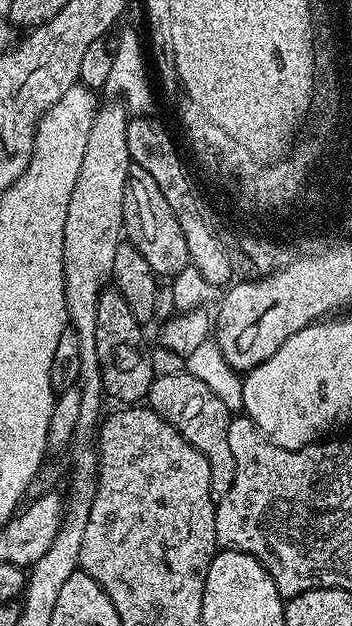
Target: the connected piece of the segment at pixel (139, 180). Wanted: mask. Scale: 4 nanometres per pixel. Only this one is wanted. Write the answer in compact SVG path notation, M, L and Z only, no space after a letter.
M133 165L129 168L129 183L125 186L125 204L123 205L124 234L128 242L133 243L143 257L147 257L147 265L158 277L174 277L190 266L187 251L187 237L183 237L183 229L179 229L179 217L167 205L167 197L163 197L163 189L147 173L147 169Z

